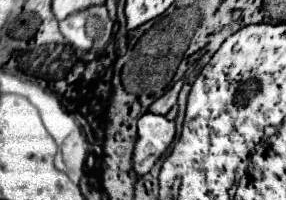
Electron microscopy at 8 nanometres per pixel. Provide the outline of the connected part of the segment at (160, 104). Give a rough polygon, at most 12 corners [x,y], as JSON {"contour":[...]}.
{"contour":[[182,81],[168,89],[148,107],[152,113],[166,115],[176,103]]}

